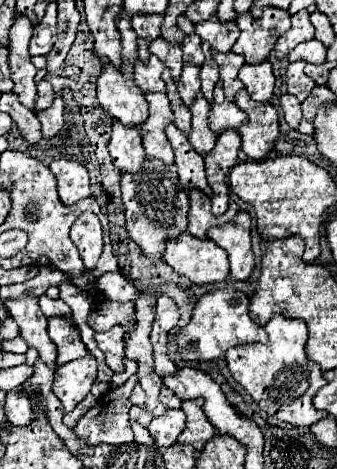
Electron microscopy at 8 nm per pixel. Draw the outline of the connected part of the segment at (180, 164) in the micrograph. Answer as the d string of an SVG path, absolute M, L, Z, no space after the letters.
M167 125L165 129L173 151L175 151L175 167L179 173L179 185L189 193L189 189L201 189L203 193L211 195L211 187L207 183L203 157L189 145L187 137L175 127Z

